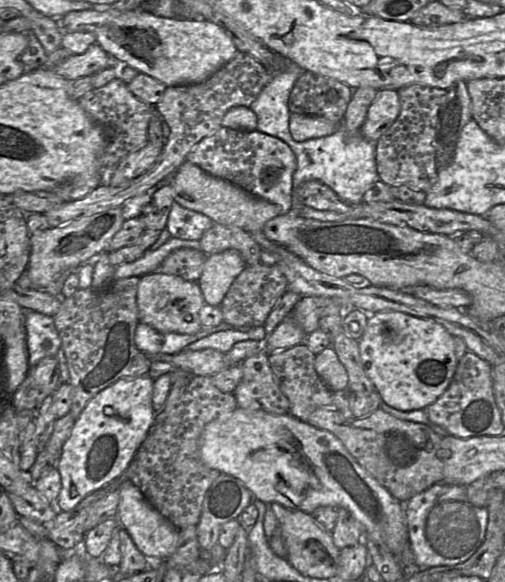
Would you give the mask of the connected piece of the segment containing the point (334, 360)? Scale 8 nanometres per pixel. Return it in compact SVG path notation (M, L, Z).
M328 346L315 357L314 368L331 391L348 389L348 374L332 346Z

